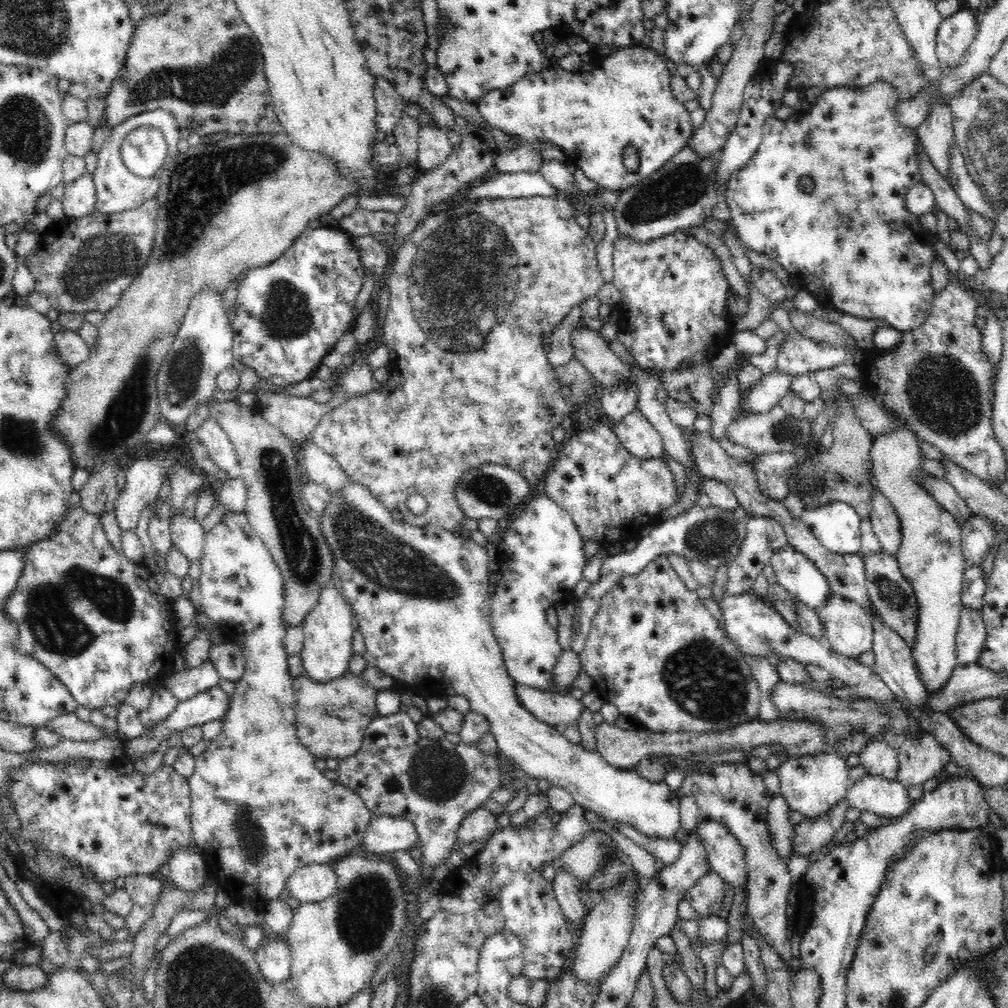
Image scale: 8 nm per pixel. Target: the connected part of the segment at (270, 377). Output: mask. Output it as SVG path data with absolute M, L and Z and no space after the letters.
M322 225L317 228L306 226L302 234L292 242L288 250L284 252L274 262L269 262L264 266L259 266L245 271L245 278L238 283L237 297L235 301L236 315L231 321L232 332L234 333L233 354L241 364L246 364L248 368L252 368L257 375L266 380L270 385L286 388L286 386L294 386L298 382L304 382L315 376L318 367L322 364L324 356L334 349L336 342L340 340L342 334L352 331L356 325L356 315L354 315L354 304L360 288L362 288L364 278L364 265L360 254L354 249L352 244L352 236L334 226Z

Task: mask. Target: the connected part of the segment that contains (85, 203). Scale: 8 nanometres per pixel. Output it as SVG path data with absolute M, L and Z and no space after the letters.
M86 171L74 182L67 184L62 198L64 218L79 219L92 215L96 208L96 185L93 174Z

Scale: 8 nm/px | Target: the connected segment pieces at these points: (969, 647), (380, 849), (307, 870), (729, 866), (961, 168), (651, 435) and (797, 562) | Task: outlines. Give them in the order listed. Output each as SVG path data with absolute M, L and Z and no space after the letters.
M962 607L956 631L957 666L977 664L984 650L984 638L986 638L986 627L980 610Z
M373 815L364 834L361 851L386 854L420 849L420 837L412 822L398 817Z
M310 864L296 869L292 876L288 877L285 884L288 898L296 898L298 902L322 902L330 898L337 891L337 878L331 864Z
M708 820L690 830L706 847L706 855L712 871L722 877L722 880L733 886L734 892L746 888L748 884L747 866L744 858L744 847L730 830L722 823Z
M956 142L950 145L949 150L949 181L968 209L972 209L982 215L996 221L1001 214L999 208L991 205L981 194L982 191L972 180L967 169L966 159Z
M638 409L624 416L612 429L620 439L621 446L624 446L634 458L648 460L665 455L662 436Z
M790 545L778 549L769 560L778 583L798 602L816 610L832 596L826 576L812 560Z

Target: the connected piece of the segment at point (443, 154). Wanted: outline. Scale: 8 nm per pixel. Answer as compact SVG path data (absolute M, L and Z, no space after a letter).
M430 123L427 126L421 126L419 152L415 166L425 173L432 172L450 156L453 148L448 140L447 131Z

